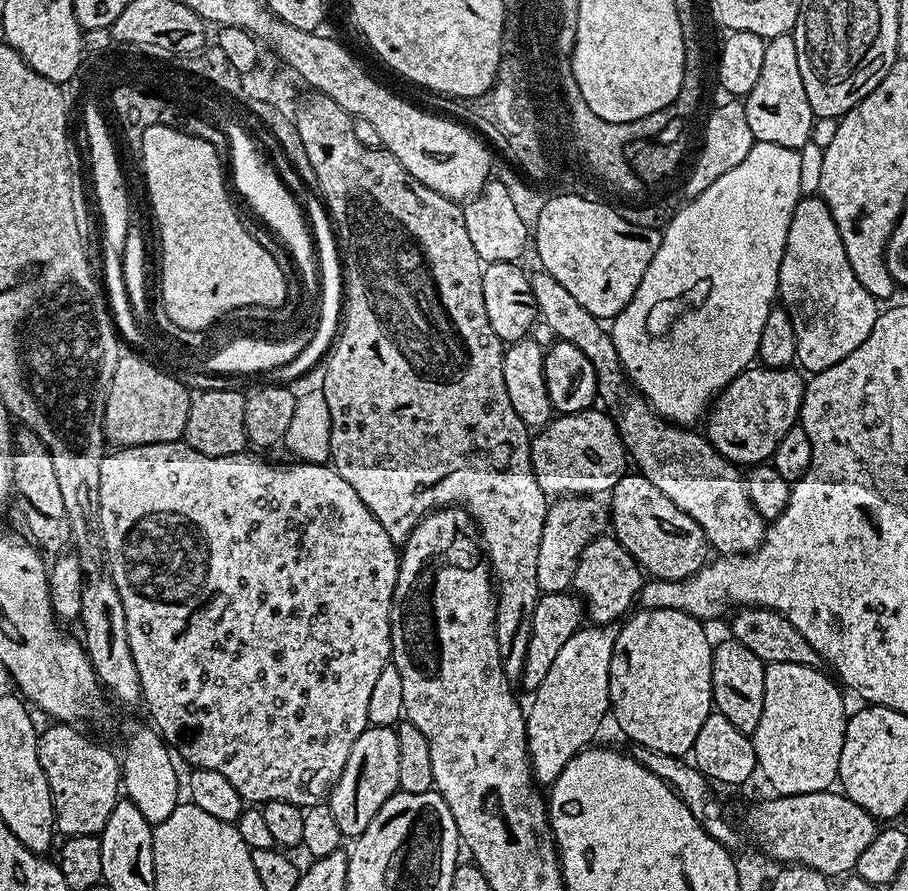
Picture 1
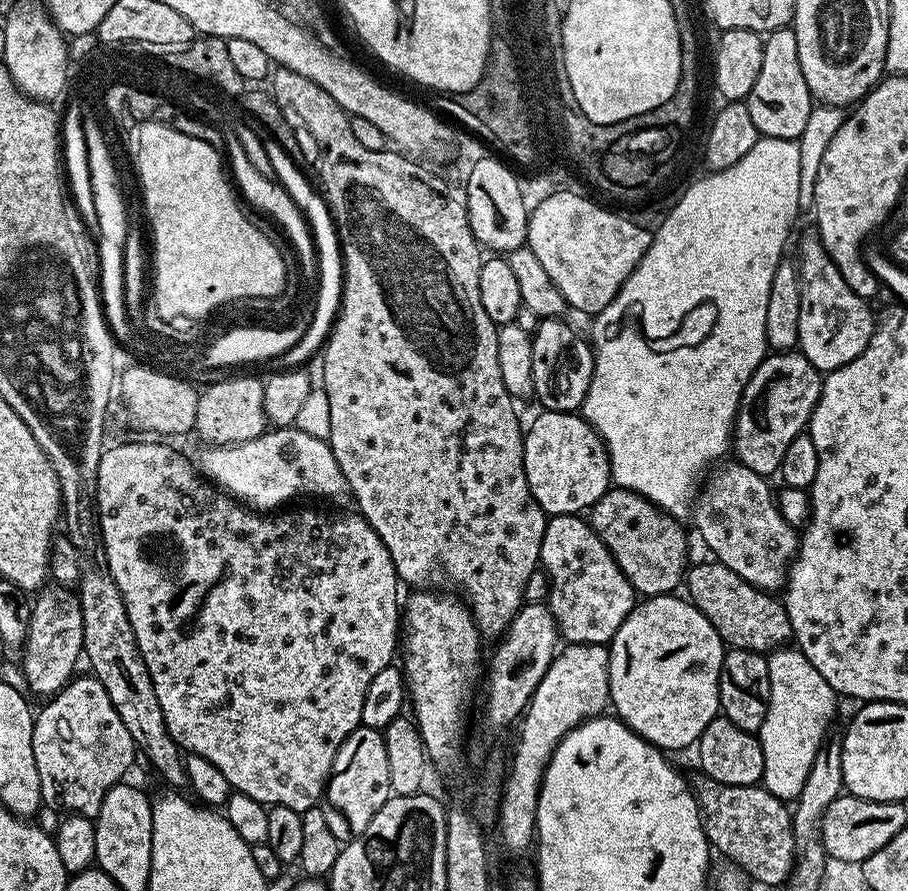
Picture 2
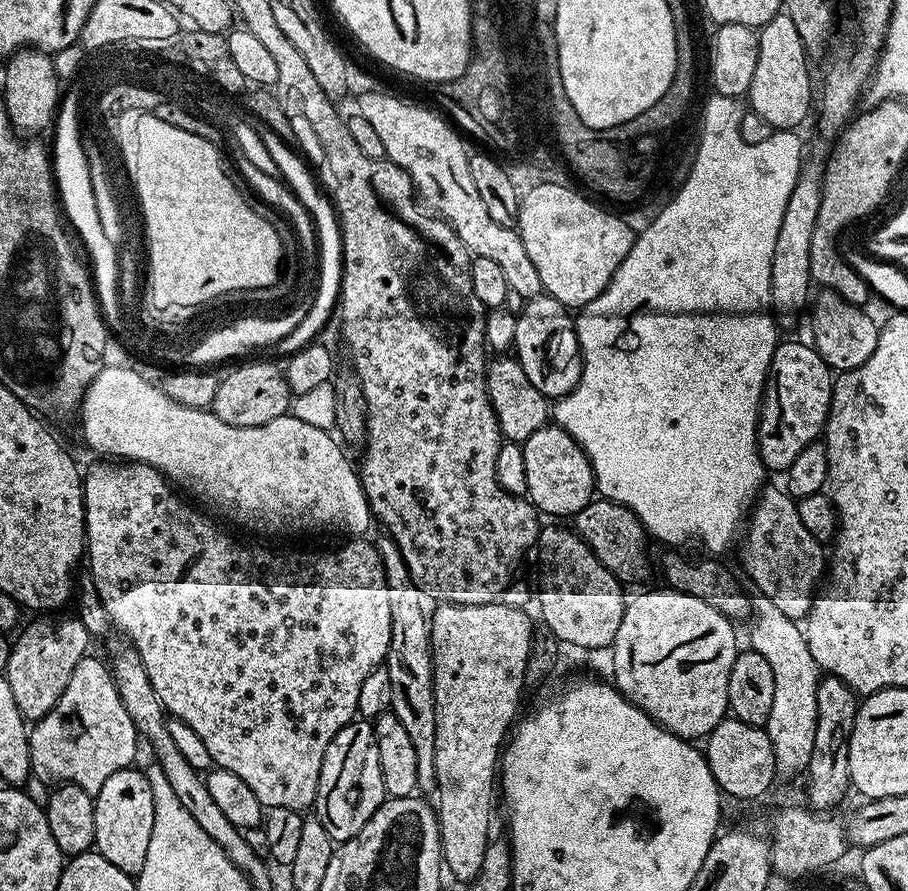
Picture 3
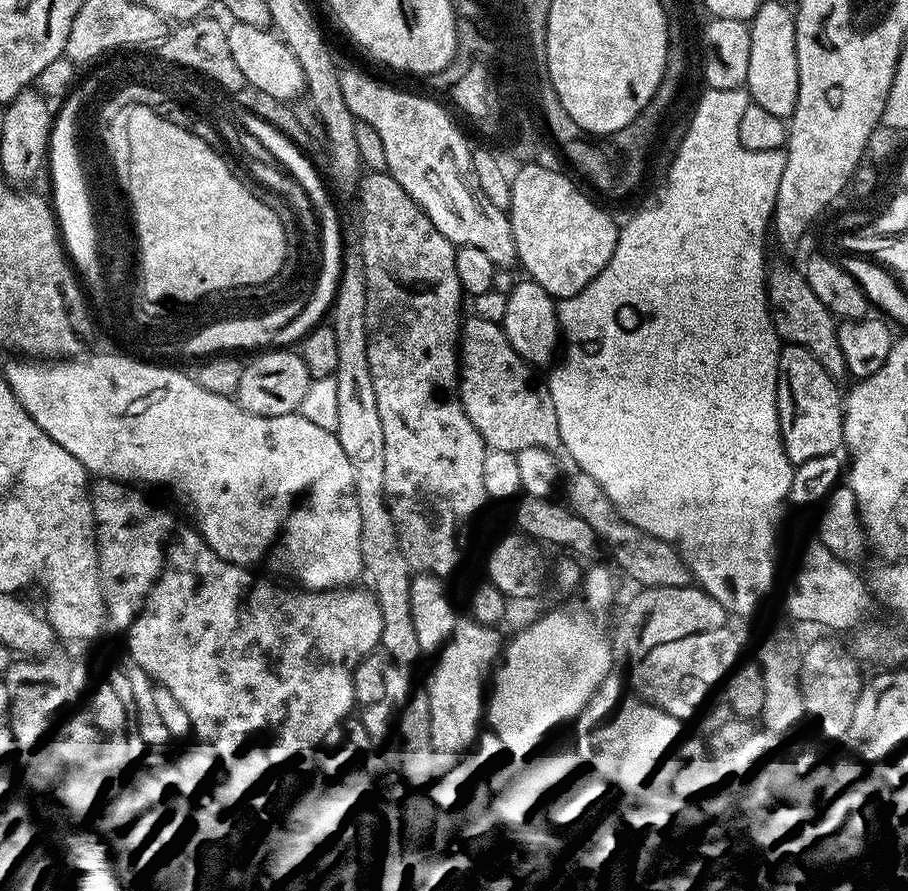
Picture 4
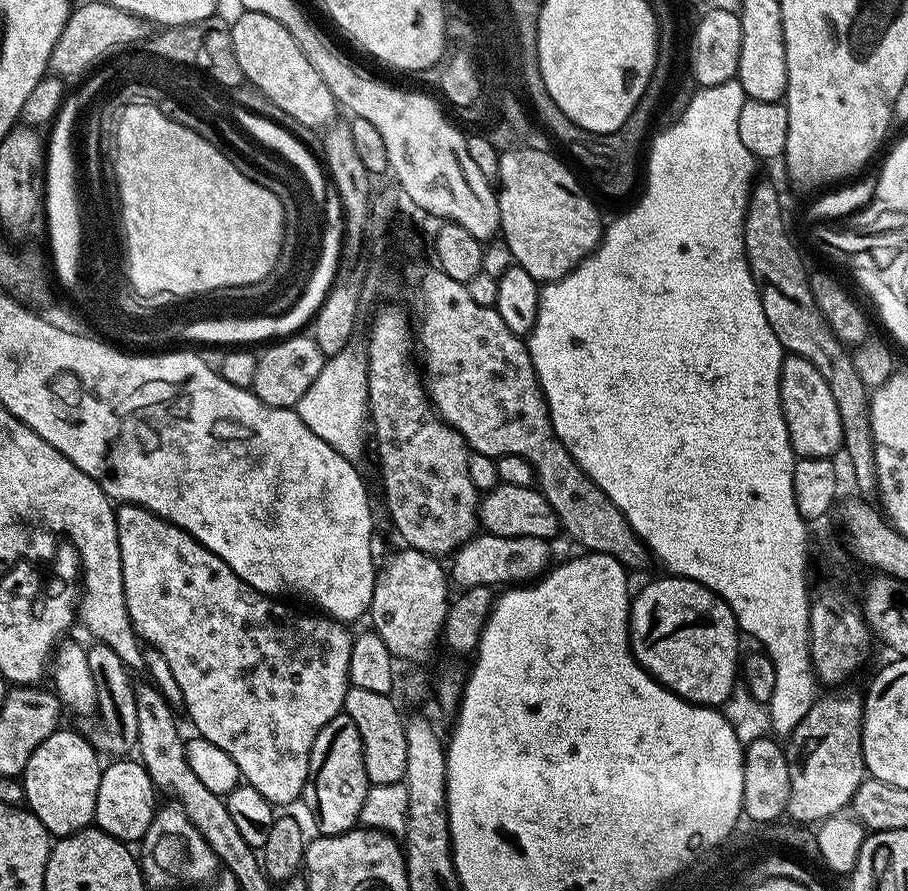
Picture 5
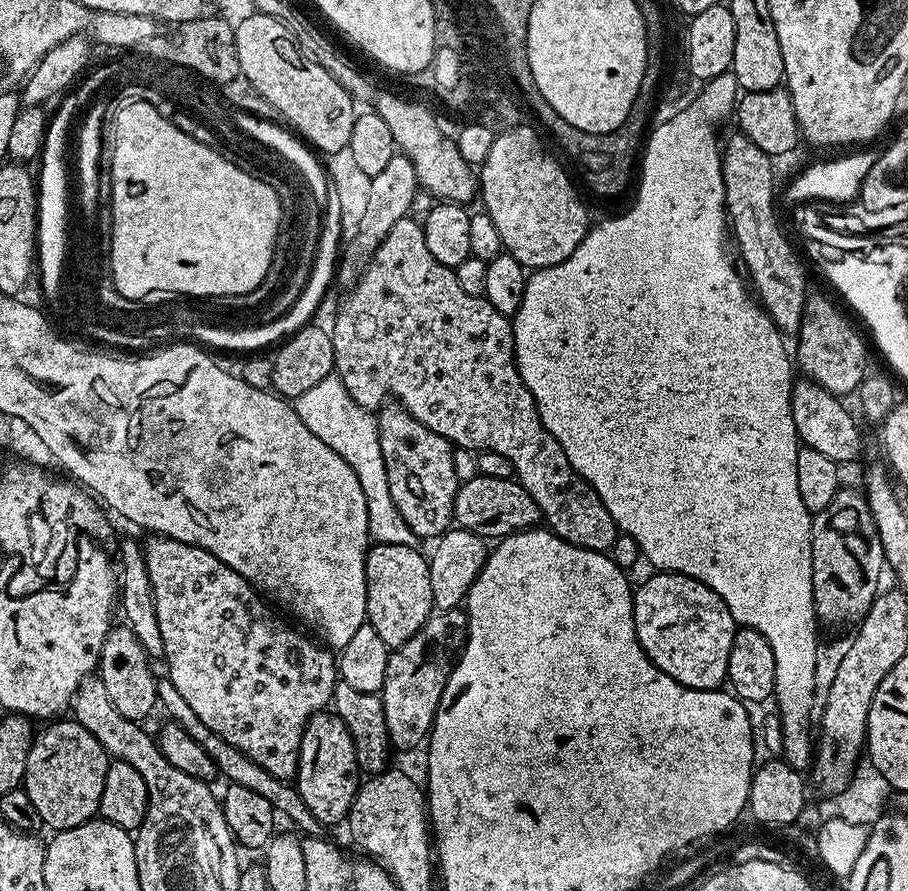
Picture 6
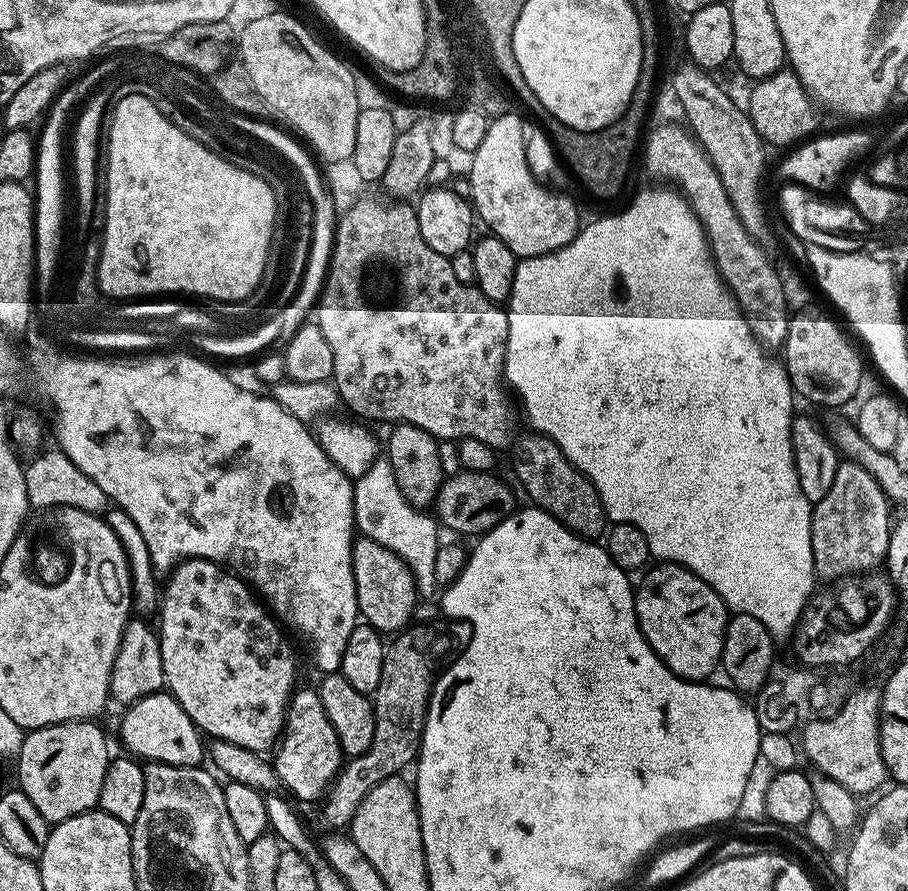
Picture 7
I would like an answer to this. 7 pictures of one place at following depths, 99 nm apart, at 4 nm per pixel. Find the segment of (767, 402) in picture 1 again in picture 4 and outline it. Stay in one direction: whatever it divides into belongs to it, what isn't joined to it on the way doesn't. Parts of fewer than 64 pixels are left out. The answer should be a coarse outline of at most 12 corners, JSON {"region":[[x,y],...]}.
{"region":[[784,344],[776,405],[793,466],[842,444],[837,377]]}

